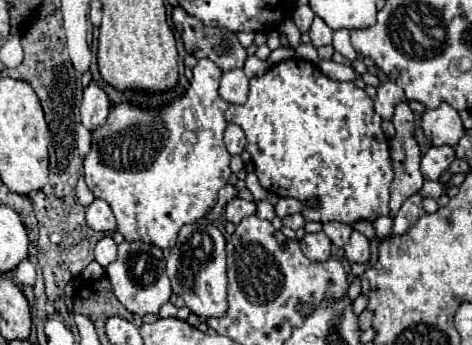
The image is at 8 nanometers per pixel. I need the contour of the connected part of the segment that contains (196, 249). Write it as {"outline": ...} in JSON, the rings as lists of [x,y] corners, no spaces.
{"outline":[[[209,221],[185,225],[179,231],[177,245],[167,259],[167,275],[171,279],[173,293],[183,297],[185,305],[201,319],[219,317],[227,311],[227,271],[225,271],[225,237]]]}

